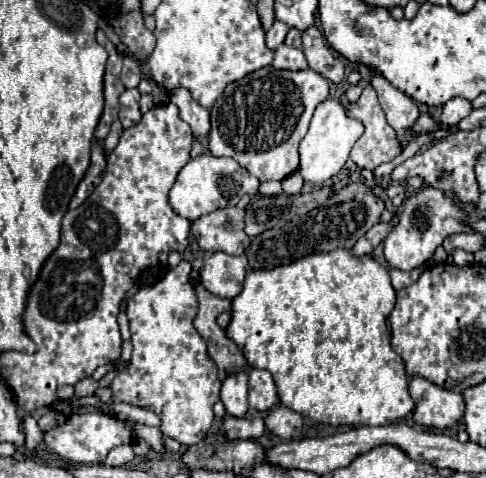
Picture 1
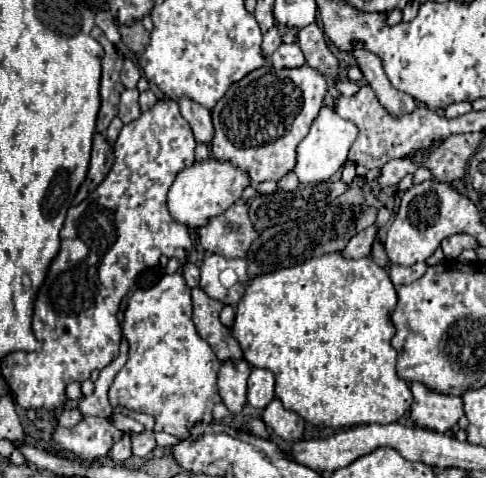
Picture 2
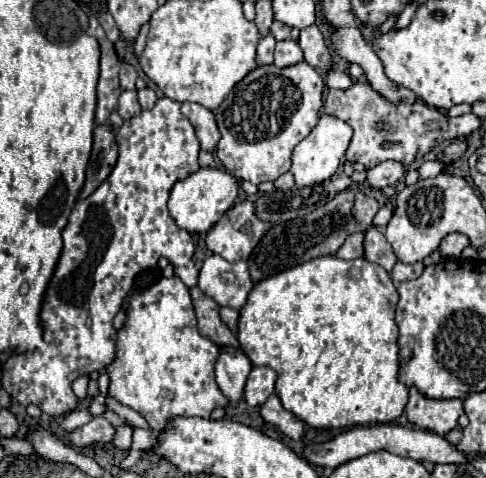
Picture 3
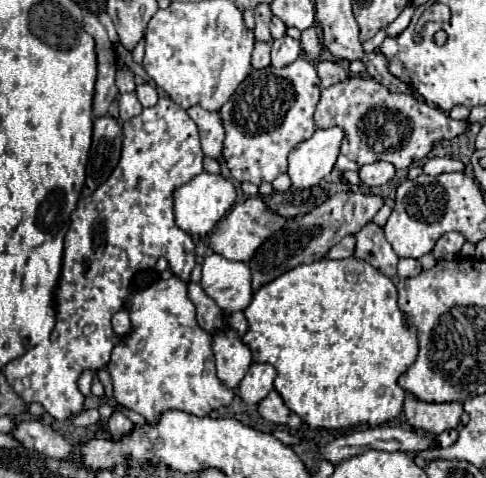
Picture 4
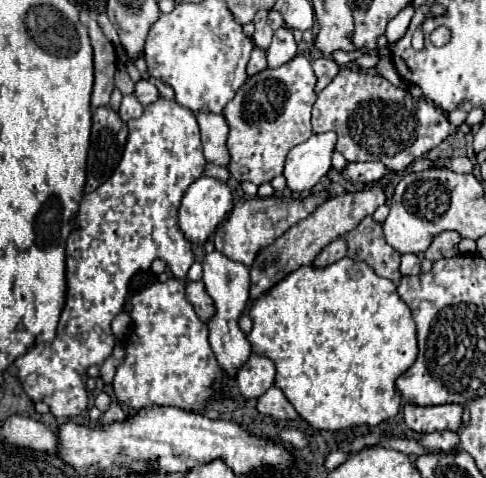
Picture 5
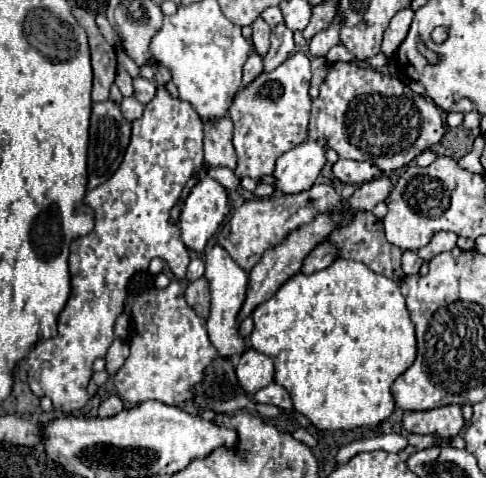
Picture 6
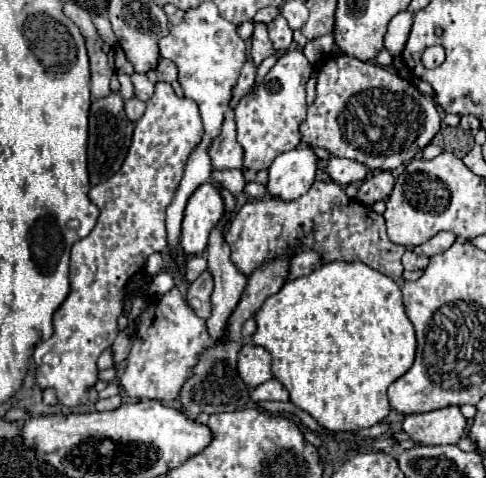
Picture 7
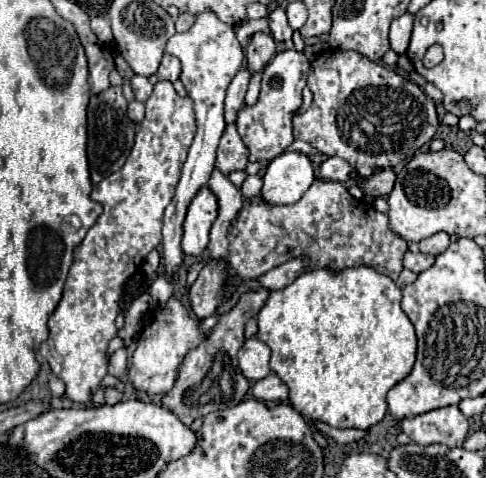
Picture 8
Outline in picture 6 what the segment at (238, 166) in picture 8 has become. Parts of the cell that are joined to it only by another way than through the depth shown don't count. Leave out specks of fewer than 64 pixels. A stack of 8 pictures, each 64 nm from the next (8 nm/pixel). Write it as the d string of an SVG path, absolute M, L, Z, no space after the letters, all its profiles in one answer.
M228 116L204 124L204 162L208 166L236 168L236 150L232 148L232 120Z

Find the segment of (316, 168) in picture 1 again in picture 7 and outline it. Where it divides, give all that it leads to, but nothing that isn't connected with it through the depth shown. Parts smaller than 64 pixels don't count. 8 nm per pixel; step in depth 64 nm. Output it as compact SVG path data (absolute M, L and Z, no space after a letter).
M310 148L288 150L268 168L268 194L278 200L296 200L306 194L316 174L316 154Z

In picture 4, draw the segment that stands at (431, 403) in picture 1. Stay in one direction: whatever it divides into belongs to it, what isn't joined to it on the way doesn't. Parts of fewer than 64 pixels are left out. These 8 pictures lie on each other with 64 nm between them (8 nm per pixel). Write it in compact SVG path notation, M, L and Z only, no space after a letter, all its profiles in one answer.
M408 394L404 400L404 414L412 428L424 430L430 434L440 434L450 428L458 428L462 416L460 402L444 402L444 404L428 404Z

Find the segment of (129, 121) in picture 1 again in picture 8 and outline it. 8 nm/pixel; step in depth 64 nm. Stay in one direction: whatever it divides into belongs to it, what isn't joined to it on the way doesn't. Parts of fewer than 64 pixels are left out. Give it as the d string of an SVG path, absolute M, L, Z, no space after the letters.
M134 100L134 102L130 102L128 104L128 118L132 120L132 122L142 122L142 118L144 118L144 104L142 102L138 102L138 100Z

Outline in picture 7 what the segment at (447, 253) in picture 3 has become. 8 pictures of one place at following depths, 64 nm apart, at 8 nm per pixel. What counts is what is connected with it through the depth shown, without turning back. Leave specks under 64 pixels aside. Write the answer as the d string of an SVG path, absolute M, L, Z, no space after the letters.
M440 232L440 234L436 234L436 236L432 236L428 242L424 242L424 244L420 244L420 246L416 246L414 248L414 252L416 254L424 254L424 256L436 256L436 254L440 254L440 252L444 252L444 250L448 250L452 244L454 244L454 240L456 240L456 236L452 234L452 232Z

